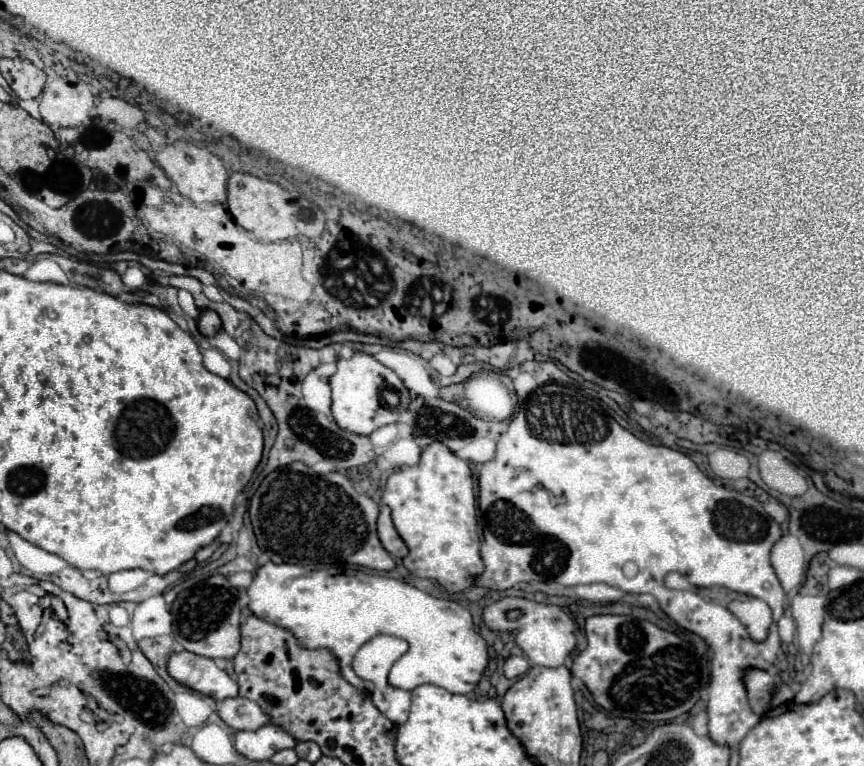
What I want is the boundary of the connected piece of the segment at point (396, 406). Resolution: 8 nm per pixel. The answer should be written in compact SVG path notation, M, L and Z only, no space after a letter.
M354 353L350 359L338 359L338 369L330 377L330 387L332 387L332 417L340 429L358 433L358 435L368 435L374 429L394 423L400 413L410 403L408 389L404 383L398 379L398 375L378 363L372 355L366 353Z

